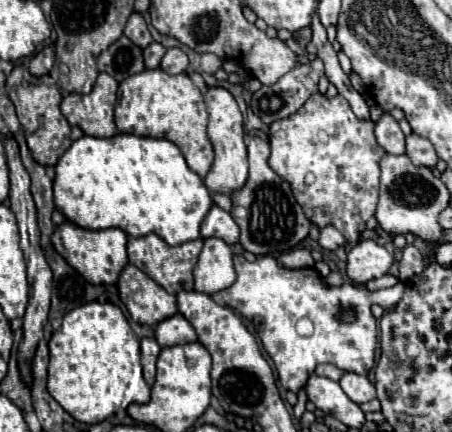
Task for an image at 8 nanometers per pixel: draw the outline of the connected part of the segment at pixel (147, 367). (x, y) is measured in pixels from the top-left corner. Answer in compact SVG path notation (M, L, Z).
M142 338L140 342L140 350L142 350L142 368L144 368L144 380L148 386L154 384L154 376L156 376L156 358L160 354L160 346L154 338Z

